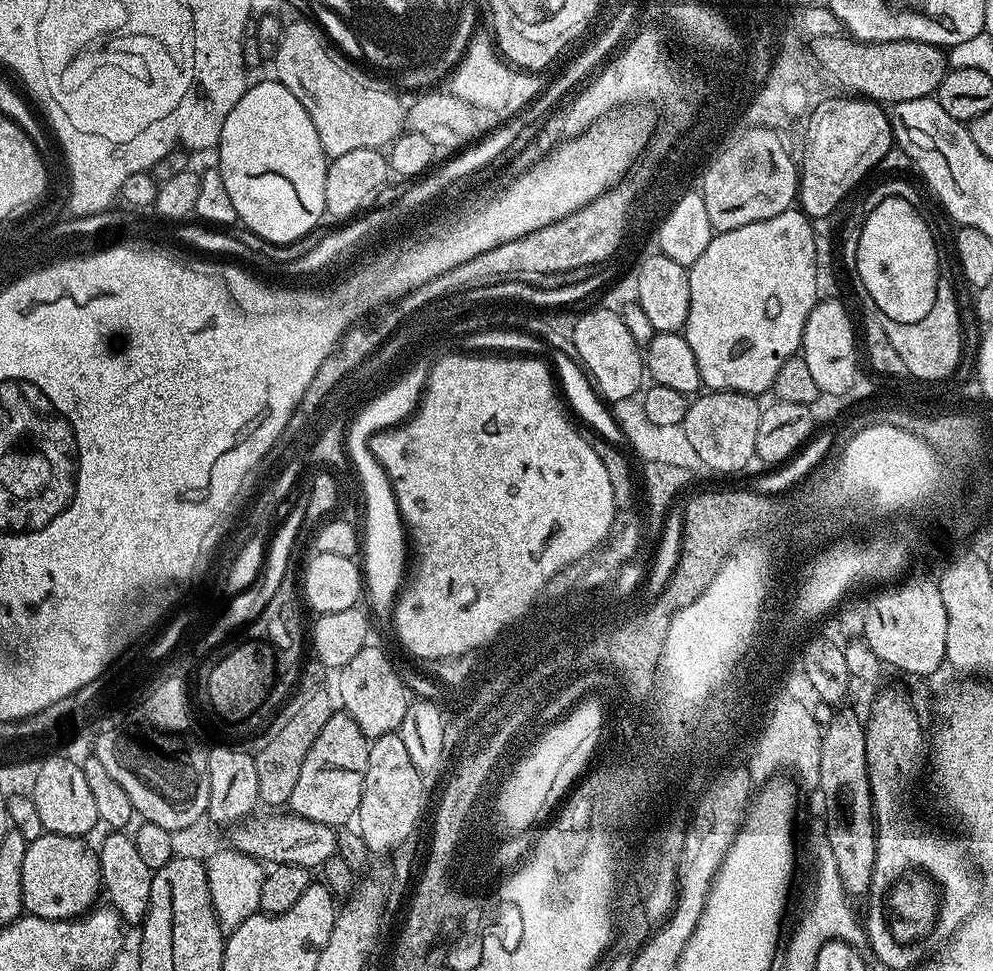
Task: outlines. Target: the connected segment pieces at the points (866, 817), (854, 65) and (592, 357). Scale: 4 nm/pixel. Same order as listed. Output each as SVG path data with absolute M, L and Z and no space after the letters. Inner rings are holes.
M848 706L841 707L840 712L823 729L822 738L822 762L818 762L818 778L820 779L818 790L822 792L826 813L824 819L827 824L828 839L838 872L845 892L850 898L865 897L869 890L870 880L873 877L874 858L876 857L876 827L875 816L872 810L872 792L870 790L870 778L866 766L866 738L864 737L864 724L862 716L851 712Z
M833 34L818 43L817 48L820 60L825 64L820 72L825 77L833 76L845 88L845 93L877 101L884 106L932 96L949 70L945 49L917 40L887 40L869 44Z
M599 306L585 316L577 315L571 342L576 348L579 363L586 369L596 391L605 401L613 402L641 391L645 383L643 380L646 380L642 348L634 342L630 330L626 330L626 322L619 311Z

